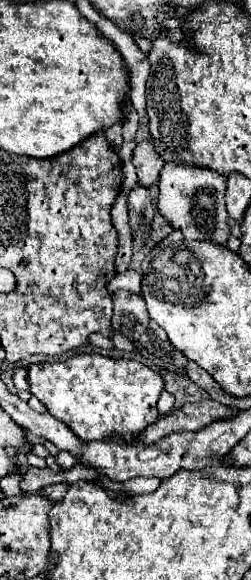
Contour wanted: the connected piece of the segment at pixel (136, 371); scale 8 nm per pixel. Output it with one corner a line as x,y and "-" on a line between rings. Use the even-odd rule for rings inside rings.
78,354
68,358
64,364
32,364
28,368
28,382
30,392
48,408
48,412
62,420
82,442
92,440
104,440
118,434
118,438
126,442
134,442
146,426
158,422
158,410
156,402
160,398
160,392
164,390
164,380
158,372
150,370
148,366
136,362
136,360
112,360
100,354

